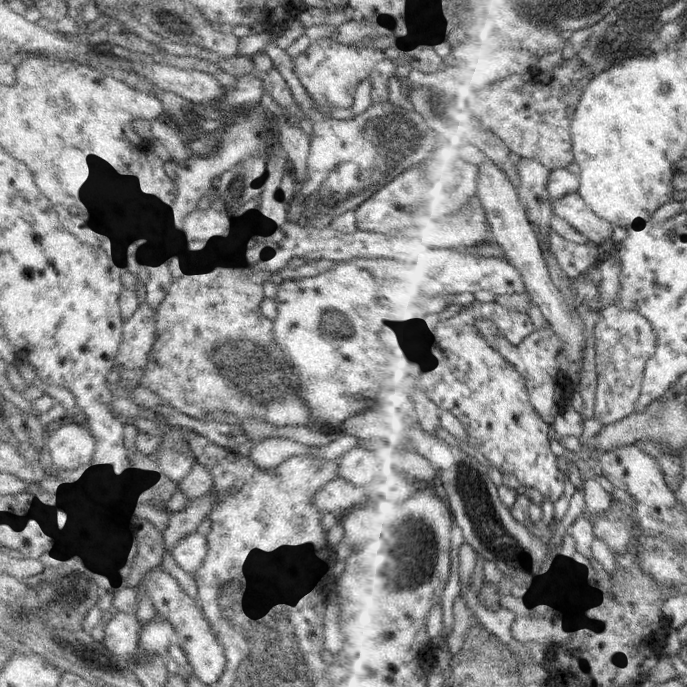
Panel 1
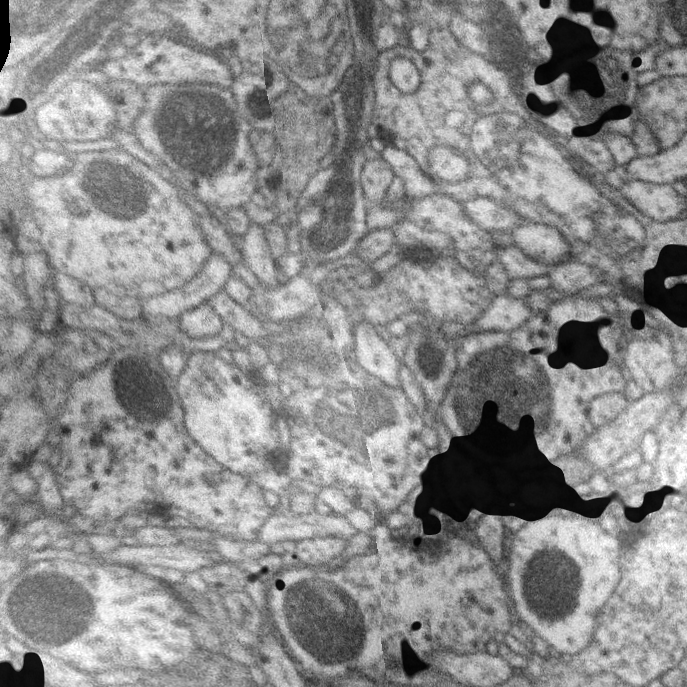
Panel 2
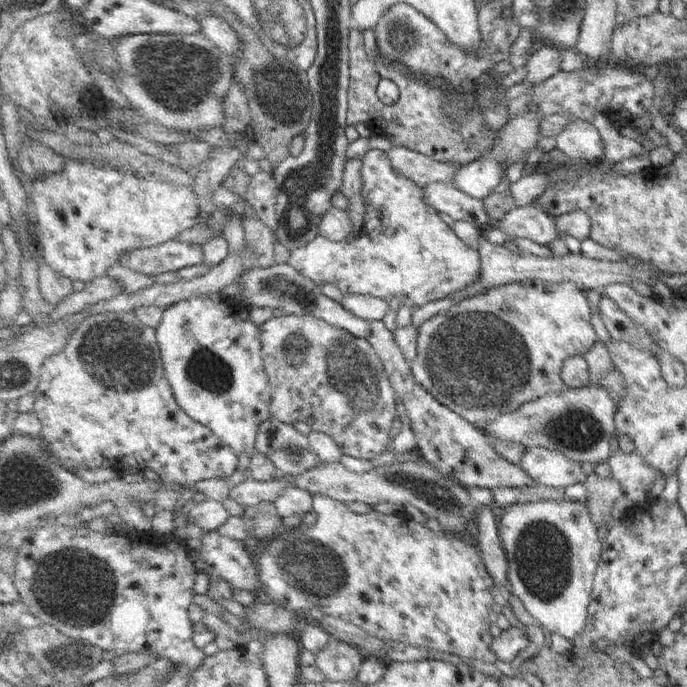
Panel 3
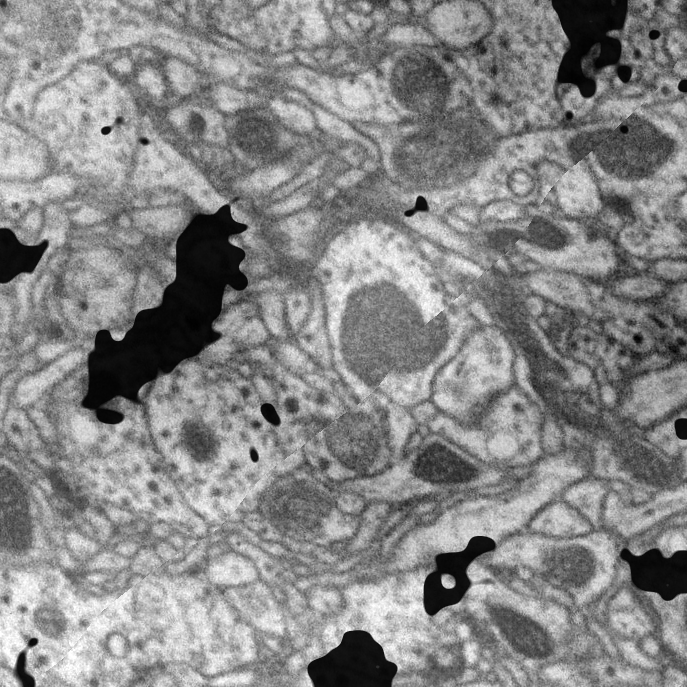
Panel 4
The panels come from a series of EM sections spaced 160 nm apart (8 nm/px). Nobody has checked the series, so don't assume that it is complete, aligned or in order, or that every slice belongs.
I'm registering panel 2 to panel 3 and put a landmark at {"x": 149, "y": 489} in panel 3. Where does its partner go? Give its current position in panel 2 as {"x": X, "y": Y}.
{"x": 167, "y": 527}

